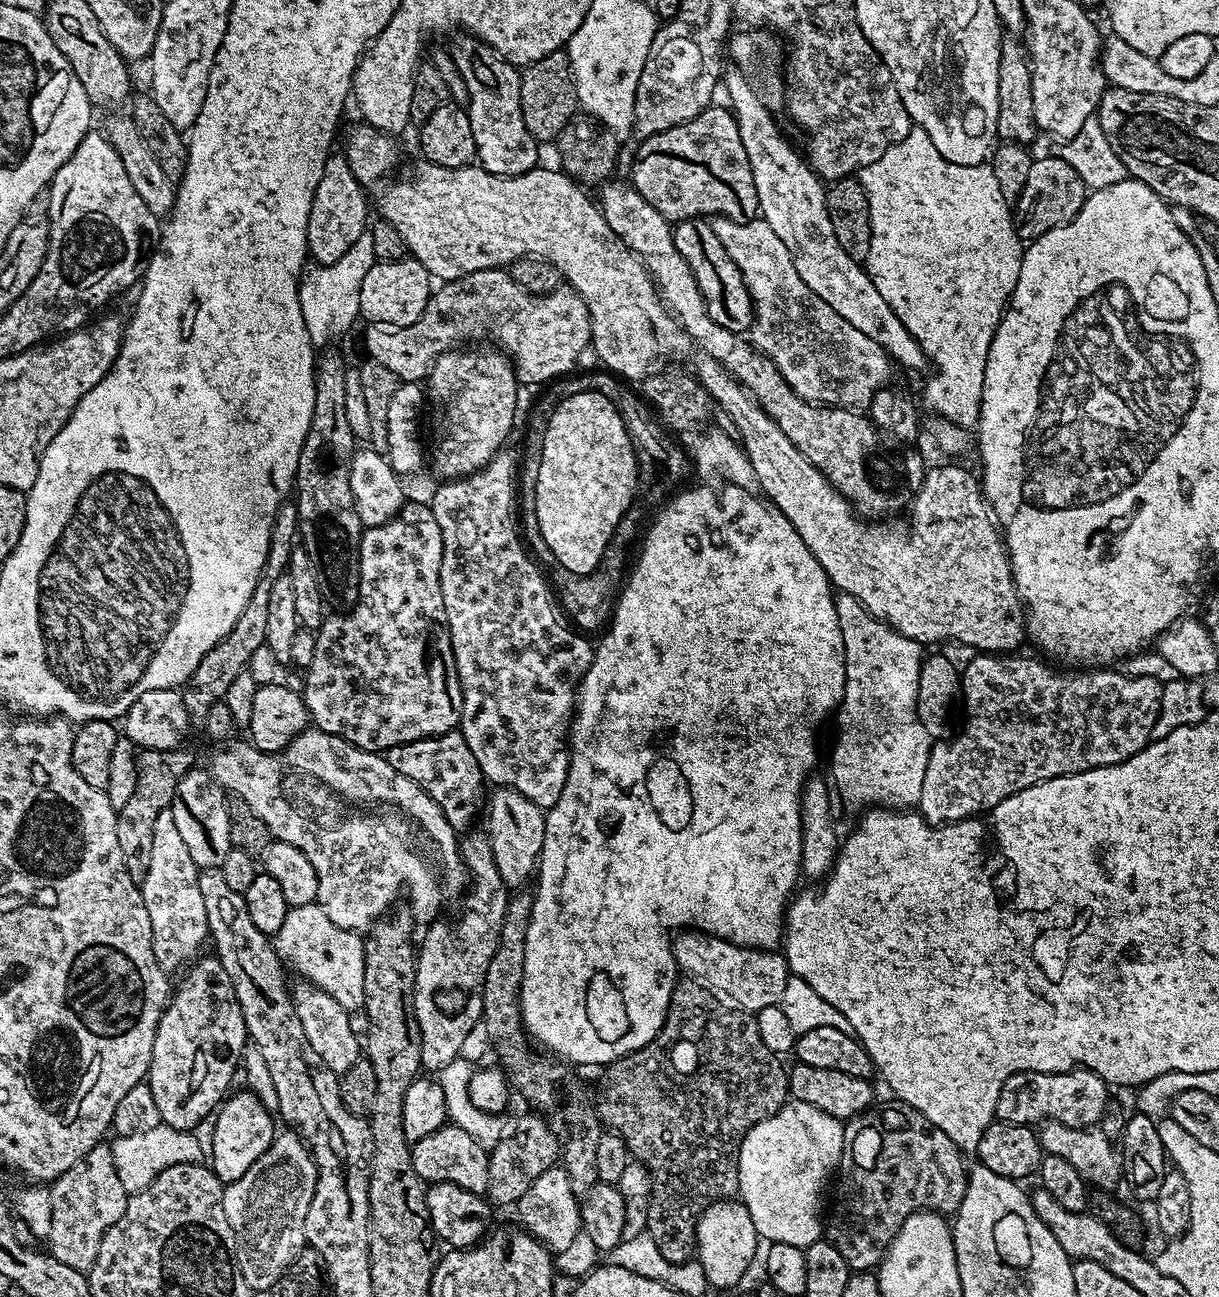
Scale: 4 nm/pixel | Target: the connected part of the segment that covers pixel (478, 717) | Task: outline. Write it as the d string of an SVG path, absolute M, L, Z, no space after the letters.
M508 451L497 452L495 458L486 467L474 474L462 476L459 480L441 483L439 485L441 488L433 494L432 500L430 499L430 507L434 518L438 518L438 530L442 530L442 546L444 547L442 570L440 571L442 606L446 610L452 653L462 690L462 714L458 730L466 738L466 746L470 746L470 754L478 758L478 766L482 770L485 781L492 783L493 780L493 785L513 788L518 794L530 798L530 802L547 810L554 806L554 802L558 802L558 794L562 794L562 786L566 782L570 759L570 729L576 707L577 689L574 687L574 682L583 680L586 670L590 670L594 644L593 641L587 640L589 638L587 635L577 631L558 611L558 604L550 591L549 581L536 569L537 561L529 555L522 543L522 536L518 531L518 456L517 453L515 456L514 453Z

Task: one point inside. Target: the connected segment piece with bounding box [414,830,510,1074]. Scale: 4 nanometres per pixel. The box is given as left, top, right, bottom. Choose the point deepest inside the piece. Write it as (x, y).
(452, 961)

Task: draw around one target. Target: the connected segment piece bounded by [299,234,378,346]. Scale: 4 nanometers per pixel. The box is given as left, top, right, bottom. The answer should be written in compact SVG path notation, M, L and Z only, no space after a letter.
M366 234L358 238L358 242L354 242L354 246L350 246L350 250L342 254L342 258L338 258L338 262L312 266L303 273L299 281L300 305L302 318L306 322L306 330L310 334L313 345L328 344L351 330L352 323L360 316L362 278L366 278L366 273L377 262L374 241Z

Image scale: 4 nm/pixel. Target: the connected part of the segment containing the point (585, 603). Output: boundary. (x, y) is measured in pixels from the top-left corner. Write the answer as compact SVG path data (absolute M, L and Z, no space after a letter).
M638 506L628 508L622 518L619 519L618 526L615 527L614 534L611 536L611 541L607 543L606 550L603 551L603 556L594 571L591 571L588 575L580 576L557 572L558 574L550 578L563 613L581 631L591 632L590 630L600 626L602 628L611 617L626 572L625 551L634 538L636 526L642 516L642 512L638 508Z

